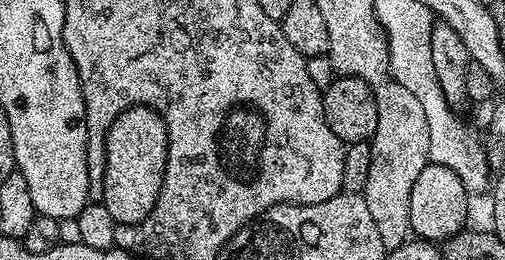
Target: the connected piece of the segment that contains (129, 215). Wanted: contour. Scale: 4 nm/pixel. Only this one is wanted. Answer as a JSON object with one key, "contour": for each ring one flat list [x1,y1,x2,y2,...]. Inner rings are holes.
{"contour":[[134,105,117,117,106,133,106,165,101,204,120,225,139,225,160,197,168,163,168,129,164,119,147,105]]}

